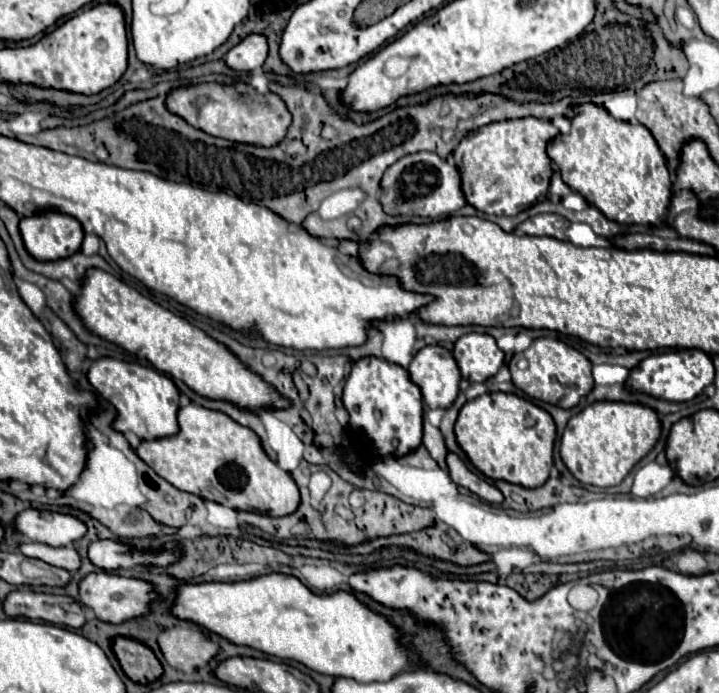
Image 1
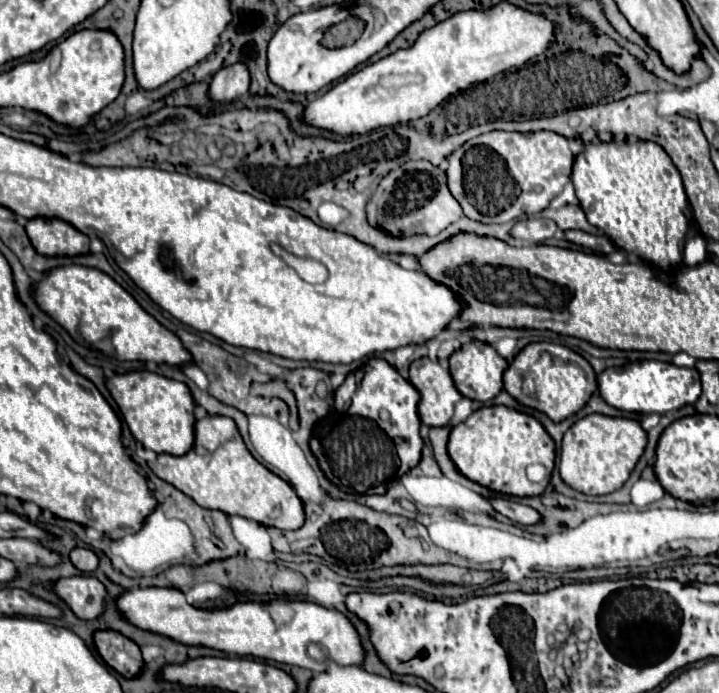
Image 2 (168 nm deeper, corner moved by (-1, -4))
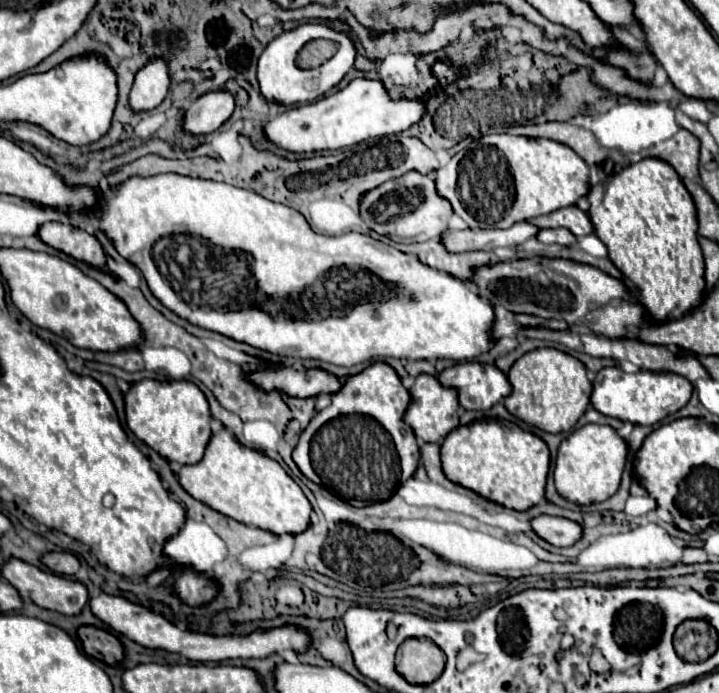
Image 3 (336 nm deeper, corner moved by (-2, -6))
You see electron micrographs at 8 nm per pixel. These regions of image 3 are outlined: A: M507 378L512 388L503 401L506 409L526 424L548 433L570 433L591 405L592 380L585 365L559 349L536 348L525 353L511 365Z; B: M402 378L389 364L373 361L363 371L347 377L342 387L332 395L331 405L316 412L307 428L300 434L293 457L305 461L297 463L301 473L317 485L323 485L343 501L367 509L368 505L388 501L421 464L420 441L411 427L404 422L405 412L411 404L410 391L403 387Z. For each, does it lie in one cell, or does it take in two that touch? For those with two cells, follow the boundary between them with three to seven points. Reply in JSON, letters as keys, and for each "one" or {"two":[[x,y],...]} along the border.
{"A":"one","B":"one"}

